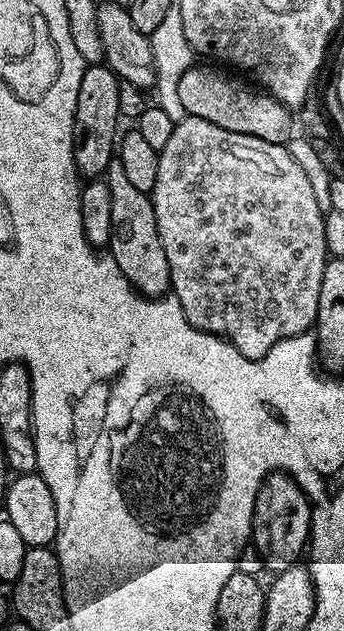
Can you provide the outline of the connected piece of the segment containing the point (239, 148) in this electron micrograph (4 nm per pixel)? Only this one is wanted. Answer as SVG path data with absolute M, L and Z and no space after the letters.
M183 117L174 124L172 138L158 153L160 173L156 173L156 185L152 192L156 229L160 233L160 245L164 245L164 257L168 257L170 270L170 291L180 301L187 324L208 335L216 335L219 340L230 343L235 351L249 359L259 359L268 354L282 339L305 335L317 324L320 305L320 285L324 281L324 269L328 262L328 252L324 241L325 214L316 205L316 193L304 174L304 169L296 165L289 146L282 143L264 141L260 137L248 137L248 133L232 133L212 125L212 121Z

